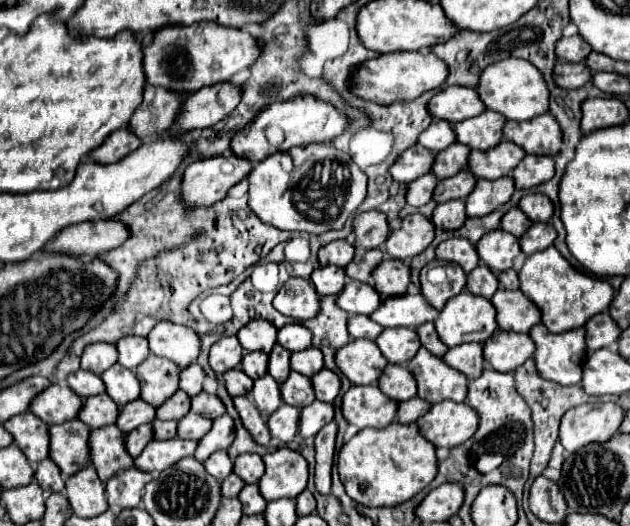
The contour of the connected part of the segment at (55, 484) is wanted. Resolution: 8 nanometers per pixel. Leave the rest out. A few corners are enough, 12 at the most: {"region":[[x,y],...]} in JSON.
{"region":[[52,459],[38,463],[34,477],[46,495],[64,491],[62,471]]}

